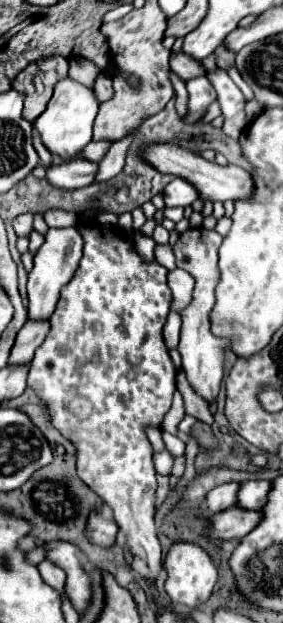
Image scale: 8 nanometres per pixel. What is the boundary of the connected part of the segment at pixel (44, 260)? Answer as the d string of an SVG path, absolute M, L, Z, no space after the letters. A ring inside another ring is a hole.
M49 228L41 250L33 258L33 270L29 272L29 282L27 282L29 318L49 318L53 314L55 304L59 300L59 292L73 278L81 256L83 256L83 238L77 228Z

